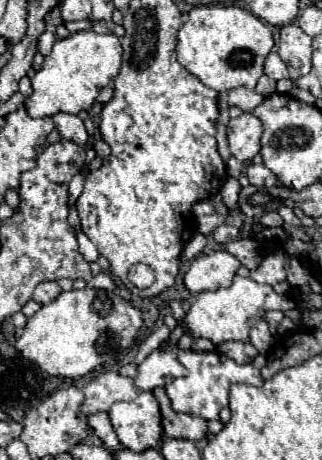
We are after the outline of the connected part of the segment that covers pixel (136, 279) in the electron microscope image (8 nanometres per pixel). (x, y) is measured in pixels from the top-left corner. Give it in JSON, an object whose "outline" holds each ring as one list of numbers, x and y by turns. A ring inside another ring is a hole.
{"outline":[[137,264,129,270,129,280,137,288,149,288,153,282,153,270,149,270,149,266,145,266,145,264]]}

